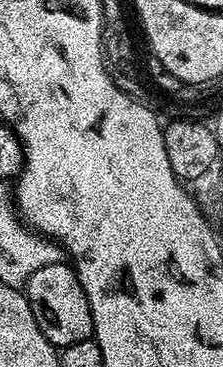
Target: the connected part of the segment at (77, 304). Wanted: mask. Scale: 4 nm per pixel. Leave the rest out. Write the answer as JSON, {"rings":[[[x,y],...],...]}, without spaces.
{"rings":[[[61,261],[37,269],[24,286],[24,292],[40,331],[51,345],[61,349],[76,345],[76,341],[93,339],[92,309],[88,305],[88,297],[80,285],[78,274],[69,262]]]}

